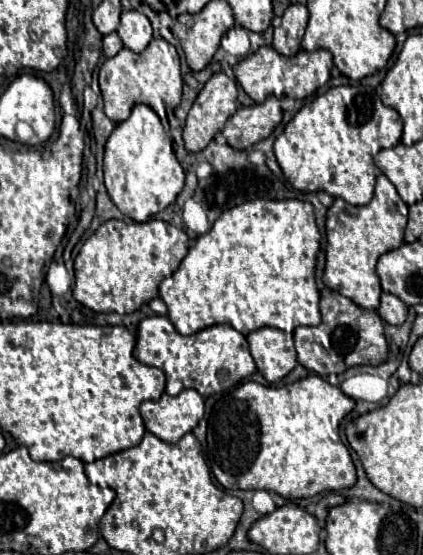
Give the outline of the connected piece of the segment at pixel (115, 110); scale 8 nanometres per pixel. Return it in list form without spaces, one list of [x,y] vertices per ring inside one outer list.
[[[153,39],[143,53],[133,53],[123,47],[115,57],[107,59],[101,65],[98,79],[105,103],[105,115],[113,123],[125,121],[133,105],[145,103],[157,113],[165,130],[170,130],[167,115],[180,104],[183,88],[179,55],[171,43],[167,43],[165,39]]]

